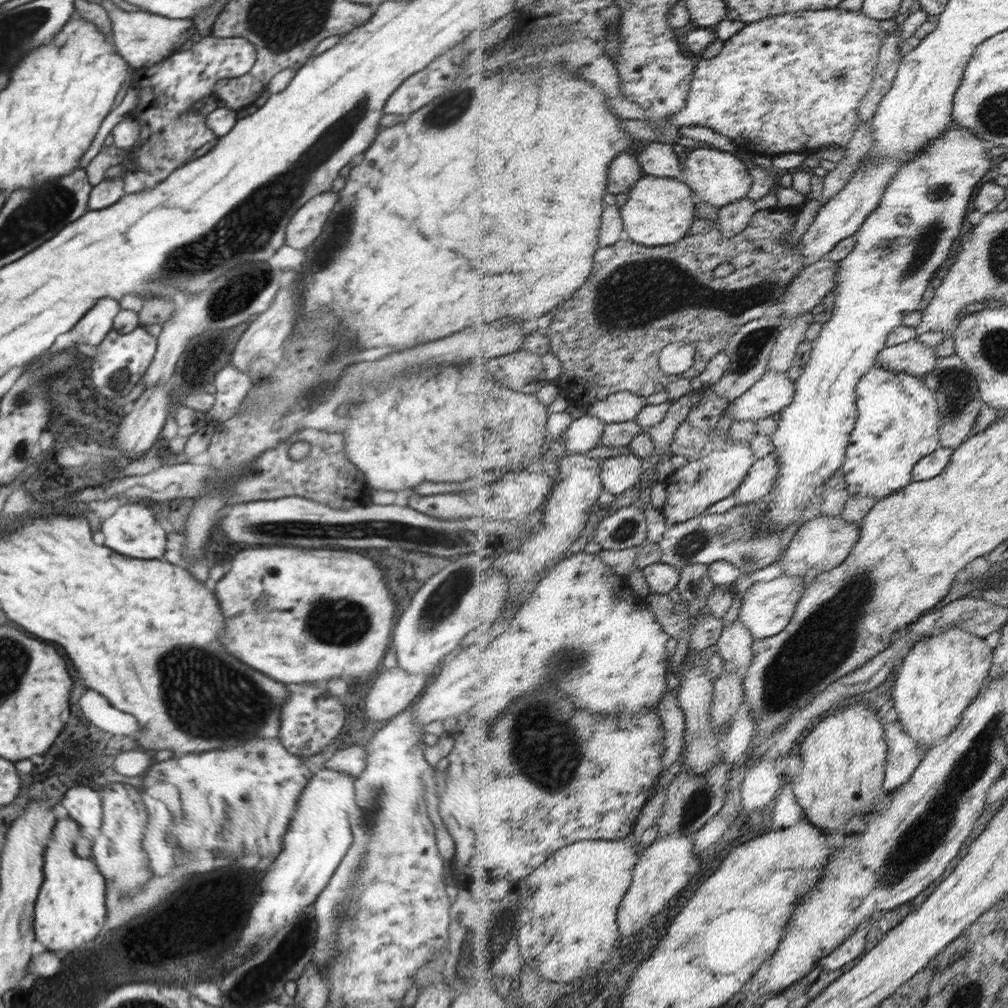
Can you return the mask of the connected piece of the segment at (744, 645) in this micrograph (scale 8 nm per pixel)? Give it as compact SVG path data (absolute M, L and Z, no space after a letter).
M740 617L723 630L718 644L720 653L726 661L726 671L742 669L747 674L755 659L753 650L757 638L750 631L750 627Z

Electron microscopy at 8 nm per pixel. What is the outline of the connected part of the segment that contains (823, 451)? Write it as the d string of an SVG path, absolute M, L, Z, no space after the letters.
M953 121L953 126L942 137L930 141L922 153L904 163L886 188L880 206L865 220L856 250L842 261L836 284L833 316L818 340L813 343L811 359L802 378L796 382L798 393L794 402L783 411L778 432L772 436L774 451L782 459L782 477L776 484L778 494L770 504L768 531L786 530L806 517L806 507L812 505L818 489L845 466L854 429L861 411L858 408L858 385L877 364L888 346L890 334L902 326L904 314L918 310L918 302L930 282L930 276L946 260L954 238L960 234L964 212L974 194L976 184L992 167L988 144L977 134Z

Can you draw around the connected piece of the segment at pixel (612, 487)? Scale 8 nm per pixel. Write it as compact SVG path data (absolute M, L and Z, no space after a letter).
M633 452L607 458L602 468L602 479L606 489L614 494L632 490L642 480L645 472L644 459Z

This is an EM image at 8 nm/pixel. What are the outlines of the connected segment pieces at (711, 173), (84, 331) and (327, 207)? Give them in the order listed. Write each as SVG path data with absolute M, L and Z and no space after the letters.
M712 146L700 147L687 158L684 168L686 173L683 179L693 186L695 196L721 209L734 201L742 201L751 196L755 175L744 159L738 158L734 153Z
M110 297L98 299L96 305L88 310L80 319L73 331L78 335L75 346L80 344L88 346L100 345L103 338L111 331L114 317L119 313L119 302Z
M331 190L310 198L292 215L286 227L285 244L295 249L306 250L320 236L339 198L340 195Z

